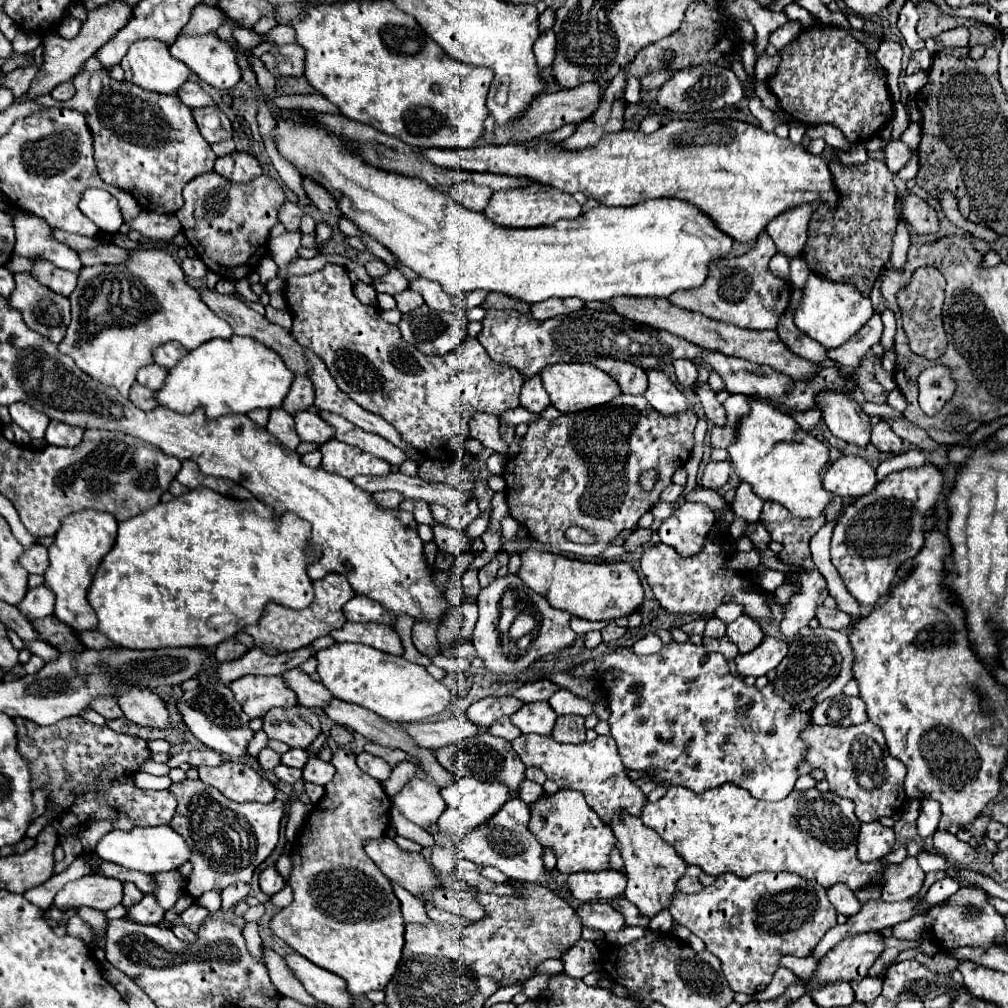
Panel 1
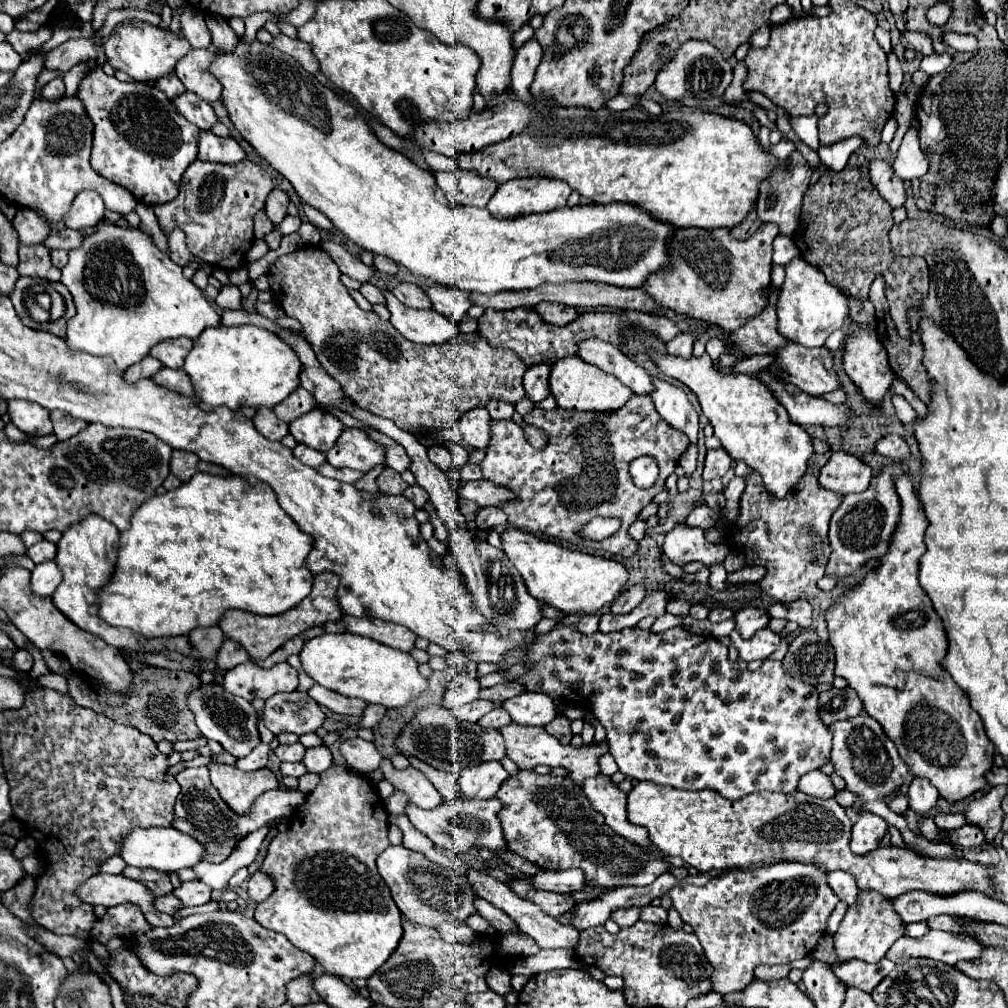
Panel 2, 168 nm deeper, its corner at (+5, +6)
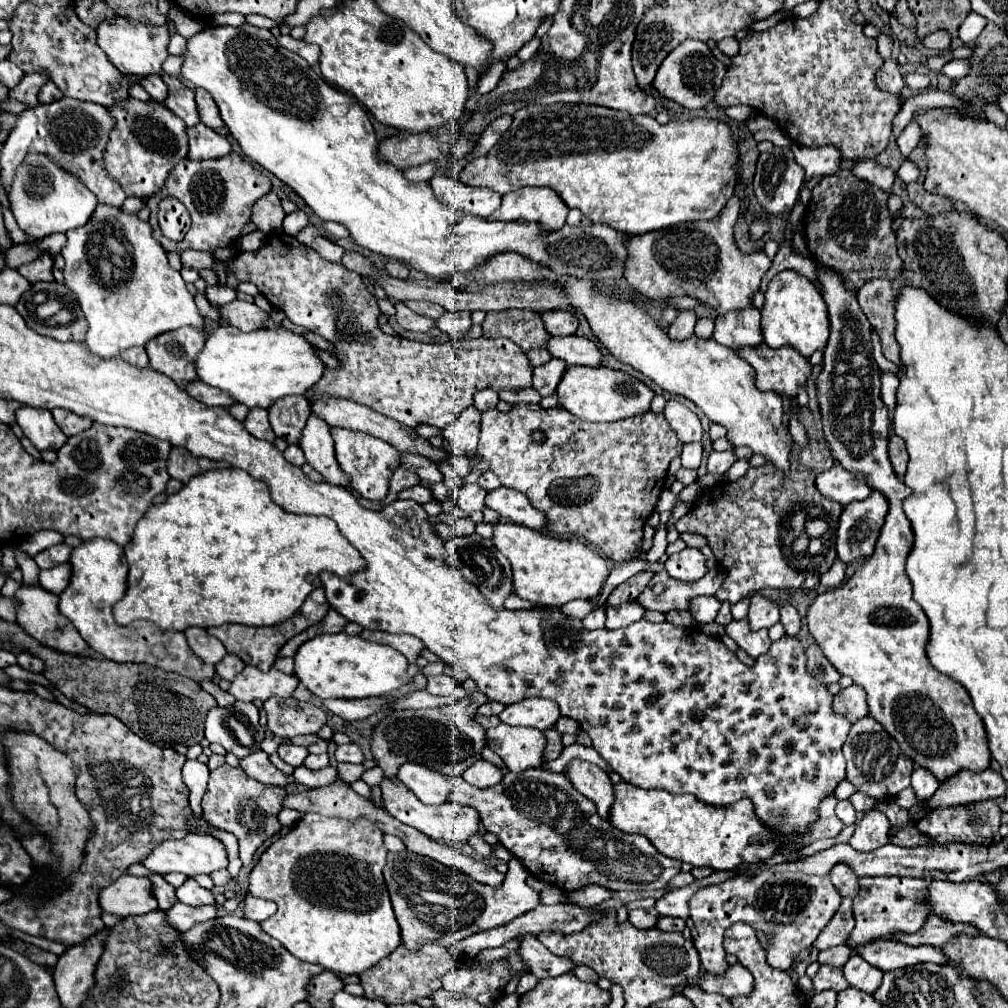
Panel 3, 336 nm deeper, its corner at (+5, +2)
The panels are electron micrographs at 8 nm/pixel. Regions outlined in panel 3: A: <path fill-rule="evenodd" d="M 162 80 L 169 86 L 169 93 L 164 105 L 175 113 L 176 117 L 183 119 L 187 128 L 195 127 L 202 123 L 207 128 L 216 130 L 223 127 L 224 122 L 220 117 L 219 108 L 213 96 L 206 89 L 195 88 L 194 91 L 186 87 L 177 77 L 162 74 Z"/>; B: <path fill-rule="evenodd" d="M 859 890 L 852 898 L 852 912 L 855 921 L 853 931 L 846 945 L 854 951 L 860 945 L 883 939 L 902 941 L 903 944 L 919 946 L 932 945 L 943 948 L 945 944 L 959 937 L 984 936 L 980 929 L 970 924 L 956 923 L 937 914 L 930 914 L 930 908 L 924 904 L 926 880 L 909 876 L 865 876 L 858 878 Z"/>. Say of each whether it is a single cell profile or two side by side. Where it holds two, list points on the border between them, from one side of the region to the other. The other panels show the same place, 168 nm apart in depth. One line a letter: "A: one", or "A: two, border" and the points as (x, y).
A: two, border (194, 91), (194, 103), (198, 116), (202, 121)
B: two, border (930, 914), (916, 931), (896, 933), (891, 937), (892, 939)

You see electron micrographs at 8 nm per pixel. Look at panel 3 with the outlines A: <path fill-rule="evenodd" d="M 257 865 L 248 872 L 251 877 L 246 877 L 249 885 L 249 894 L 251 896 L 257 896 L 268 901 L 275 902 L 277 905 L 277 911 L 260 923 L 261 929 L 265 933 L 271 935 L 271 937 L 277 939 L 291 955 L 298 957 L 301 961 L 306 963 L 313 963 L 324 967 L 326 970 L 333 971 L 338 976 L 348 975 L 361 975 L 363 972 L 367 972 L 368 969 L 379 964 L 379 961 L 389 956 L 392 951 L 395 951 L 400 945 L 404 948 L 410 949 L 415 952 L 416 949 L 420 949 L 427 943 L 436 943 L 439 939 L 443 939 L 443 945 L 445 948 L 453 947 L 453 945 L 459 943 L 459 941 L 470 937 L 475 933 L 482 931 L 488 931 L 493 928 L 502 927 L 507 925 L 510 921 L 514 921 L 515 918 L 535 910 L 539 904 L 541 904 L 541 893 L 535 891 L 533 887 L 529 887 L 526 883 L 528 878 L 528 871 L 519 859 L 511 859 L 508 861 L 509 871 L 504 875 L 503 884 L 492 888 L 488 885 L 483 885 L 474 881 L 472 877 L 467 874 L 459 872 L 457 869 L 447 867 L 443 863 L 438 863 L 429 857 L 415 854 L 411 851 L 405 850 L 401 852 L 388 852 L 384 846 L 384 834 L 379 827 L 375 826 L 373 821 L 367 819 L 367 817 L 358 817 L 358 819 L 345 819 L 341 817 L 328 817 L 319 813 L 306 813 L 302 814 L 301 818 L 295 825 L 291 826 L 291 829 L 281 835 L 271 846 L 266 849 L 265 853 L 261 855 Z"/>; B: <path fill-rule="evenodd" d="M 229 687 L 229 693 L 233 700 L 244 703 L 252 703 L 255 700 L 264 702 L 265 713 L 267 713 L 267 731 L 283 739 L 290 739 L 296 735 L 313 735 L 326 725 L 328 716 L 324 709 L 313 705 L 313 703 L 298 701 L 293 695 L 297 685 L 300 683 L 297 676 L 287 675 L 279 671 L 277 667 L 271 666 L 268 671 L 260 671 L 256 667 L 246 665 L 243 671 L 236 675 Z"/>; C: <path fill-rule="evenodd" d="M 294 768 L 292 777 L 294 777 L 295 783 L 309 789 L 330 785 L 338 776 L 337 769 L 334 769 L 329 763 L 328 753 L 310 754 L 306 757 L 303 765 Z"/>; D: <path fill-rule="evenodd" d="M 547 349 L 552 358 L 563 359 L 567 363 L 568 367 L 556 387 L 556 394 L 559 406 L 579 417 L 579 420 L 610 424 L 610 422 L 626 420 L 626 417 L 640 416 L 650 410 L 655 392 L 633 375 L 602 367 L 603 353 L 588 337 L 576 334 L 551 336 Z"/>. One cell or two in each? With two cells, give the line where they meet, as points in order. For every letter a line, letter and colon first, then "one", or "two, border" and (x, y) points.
A: two, border (388, 852), (381, 872), (397, 921), (400, 942), (402, 944)
B: two, border (291, 696), (270, 696), (264, 702)
C: two, border (303, 765), (311, 769), (329, 765)
D: two, border (568, 366), (579, 364), (601, 367)

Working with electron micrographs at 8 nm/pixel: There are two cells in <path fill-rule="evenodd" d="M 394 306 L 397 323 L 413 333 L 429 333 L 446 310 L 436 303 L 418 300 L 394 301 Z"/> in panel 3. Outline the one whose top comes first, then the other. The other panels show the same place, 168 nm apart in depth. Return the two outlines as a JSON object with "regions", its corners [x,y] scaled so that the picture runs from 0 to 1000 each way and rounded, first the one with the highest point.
{"regions":[[[[404,298],[401,300],[402,304],[416,313],[426,314],[429,317],[434,318],[439,313],[442,307],[434,303],[433,301],[427,301],[424,299]]],[[[391,299],[393,318],[402,328],[410,330],[426,330],[433,324],[433,318],[426,314],[416,313],[402,304],[401,300]]]]}

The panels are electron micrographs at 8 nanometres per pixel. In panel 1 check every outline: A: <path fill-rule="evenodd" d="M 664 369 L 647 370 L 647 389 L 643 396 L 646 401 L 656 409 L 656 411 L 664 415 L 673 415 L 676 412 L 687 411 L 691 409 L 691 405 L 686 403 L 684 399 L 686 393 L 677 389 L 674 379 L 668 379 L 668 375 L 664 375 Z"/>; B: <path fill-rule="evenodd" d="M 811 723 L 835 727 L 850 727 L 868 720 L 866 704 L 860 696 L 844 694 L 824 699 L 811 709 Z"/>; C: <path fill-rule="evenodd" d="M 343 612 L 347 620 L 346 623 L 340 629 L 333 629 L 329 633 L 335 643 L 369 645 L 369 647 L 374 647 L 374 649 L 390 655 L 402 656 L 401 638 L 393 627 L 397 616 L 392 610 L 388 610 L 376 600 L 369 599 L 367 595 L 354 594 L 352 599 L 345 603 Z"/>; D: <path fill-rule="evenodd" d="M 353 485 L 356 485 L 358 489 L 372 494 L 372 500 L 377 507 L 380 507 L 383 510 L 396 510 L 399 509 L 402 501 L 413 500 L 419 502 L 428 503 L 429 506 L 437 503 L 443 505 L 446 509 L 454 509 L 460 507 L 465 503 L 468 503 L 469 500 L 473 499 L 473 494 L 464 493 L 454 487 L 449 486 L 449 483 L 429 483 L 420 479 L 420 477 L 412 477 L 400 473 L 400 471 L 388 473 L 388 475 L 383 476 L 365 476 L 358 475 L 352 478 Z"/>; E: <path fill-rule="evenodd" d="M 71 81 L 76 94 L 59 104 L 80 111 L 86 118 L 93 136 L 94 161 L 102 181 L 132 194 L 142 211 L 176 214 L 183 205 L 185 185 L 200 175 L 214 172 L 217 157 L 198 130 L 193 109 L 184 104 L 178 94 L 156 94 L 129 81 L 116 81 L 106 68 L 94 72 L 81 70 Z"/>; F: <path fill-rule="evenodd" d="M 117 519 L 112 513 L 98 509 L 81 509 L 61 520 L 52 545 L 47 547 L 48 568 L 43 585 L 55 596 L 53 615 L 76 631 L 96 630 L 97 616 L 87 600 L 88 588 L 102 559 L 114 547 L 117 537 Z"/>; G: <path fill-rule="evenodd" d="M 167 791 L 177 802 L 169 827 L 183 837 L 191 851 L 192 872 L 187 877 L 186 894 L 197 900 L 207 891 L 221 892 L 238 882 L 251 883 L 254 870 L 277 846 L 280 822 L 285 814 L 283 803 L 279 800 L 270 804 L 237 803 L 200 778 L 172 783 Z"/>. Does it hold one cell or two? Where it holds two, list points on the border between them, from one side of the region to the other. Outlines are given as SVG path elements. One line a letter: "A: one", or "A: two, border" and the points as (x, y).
A: one
B: one
C: two, border (347, 620), (353, 622), (377, 622), (392, 626)
D: two, border (372, 494), (383, 490), (395, 490), (403, 496), (404, 500)
E: one
F: one
G: one

